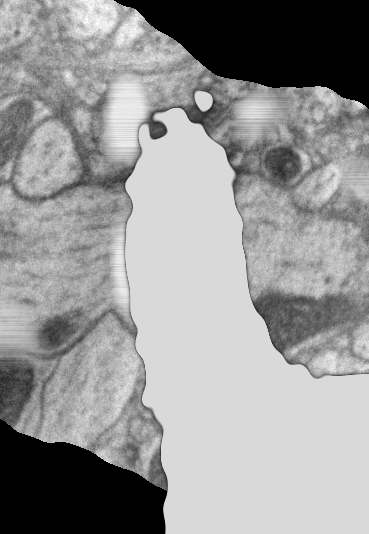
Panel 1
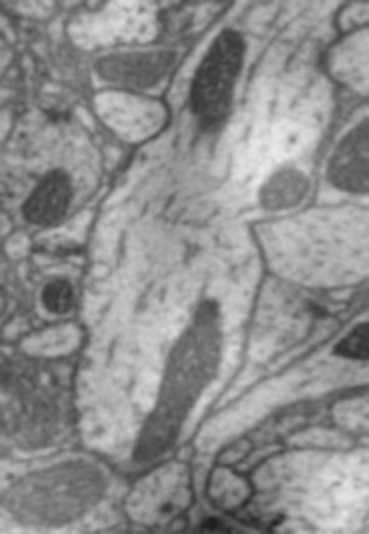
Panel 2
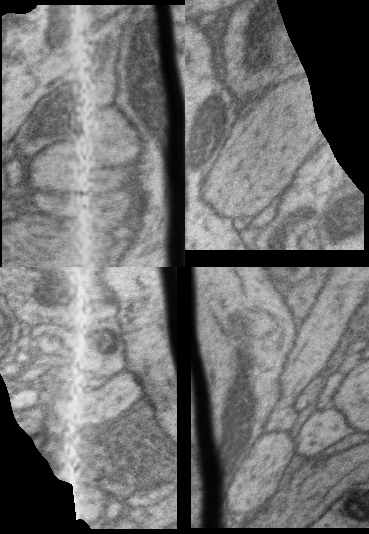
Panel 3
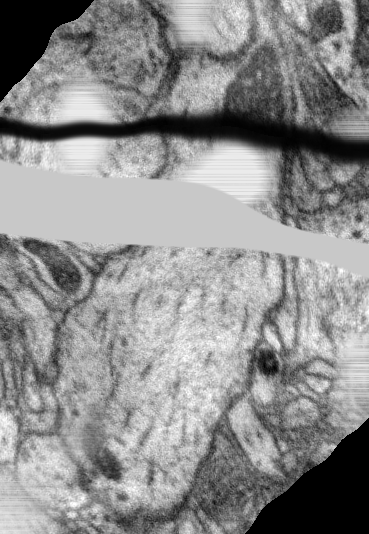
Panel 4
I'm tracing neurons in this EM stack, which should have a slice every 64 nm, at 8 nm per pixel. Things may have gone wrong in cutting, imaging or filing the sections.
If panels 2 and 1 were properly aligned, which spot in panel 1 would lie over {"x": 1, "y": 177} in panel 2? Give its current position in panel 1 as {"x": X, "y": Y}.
{"x": 196, "y": 77}

